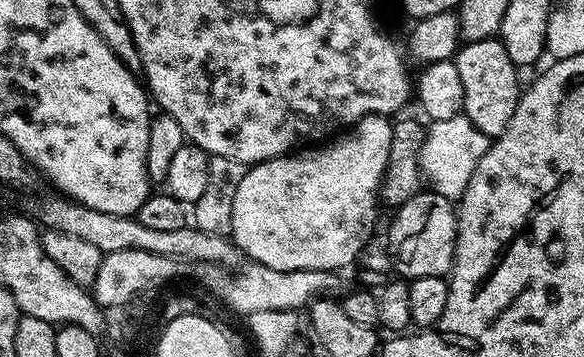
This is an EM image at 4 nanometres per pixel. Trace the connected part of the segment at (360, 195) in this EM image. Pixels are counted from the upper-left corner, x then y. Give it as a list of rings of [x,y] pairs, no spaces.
[[[371,114],[351,127],[350,132],[340,136],[345,138],[332,140],[337,142],[329,141],[315,148],[289,152],[282,158],[271,158],[249,165],[242,176],[242,184],[238,184],[238,193],[234,196],[230,235],[241,255],[255,265],[275,270],[340,272],[343,266],[350,265],[352,261],[355,263],[363,246],[371,241],[377,229],[376,202],[378,206],[394,129],[393,123],[388,122],[391,121],[383,114]]]

